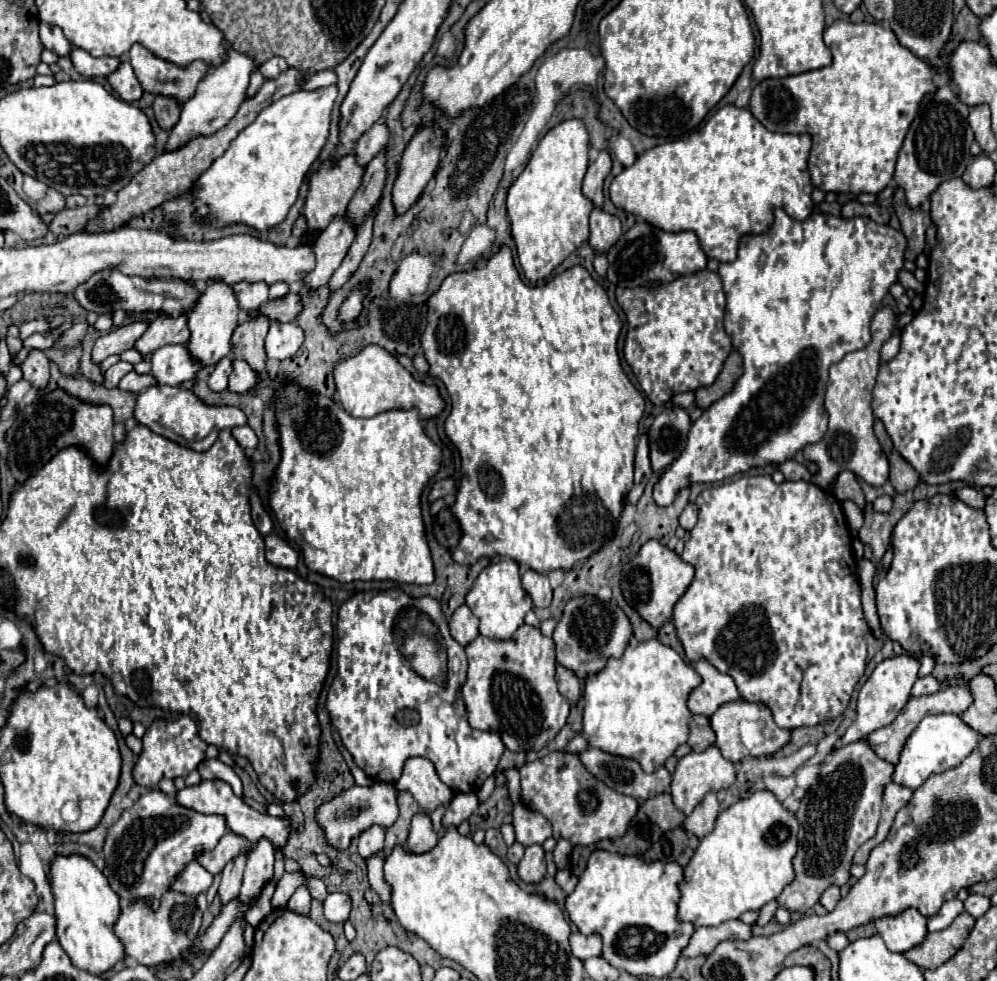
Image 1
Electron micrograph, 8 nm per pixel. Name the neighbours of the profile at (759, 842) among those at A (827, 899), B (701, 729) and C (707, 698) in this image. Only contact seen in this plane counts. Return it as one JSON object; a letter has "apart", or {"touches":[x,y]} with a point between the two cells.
{"A":"apart","B":"apart","C":"apart"}

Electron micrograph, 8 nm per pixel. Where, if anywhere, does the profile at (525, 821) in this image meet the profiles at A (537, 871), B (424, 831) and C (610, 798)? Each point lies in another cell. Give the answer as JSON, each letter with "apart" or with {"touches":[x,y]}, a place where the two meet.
{"A":{"touches":[534,844]},"B":"apart","C":{"touches":[541,814]}}

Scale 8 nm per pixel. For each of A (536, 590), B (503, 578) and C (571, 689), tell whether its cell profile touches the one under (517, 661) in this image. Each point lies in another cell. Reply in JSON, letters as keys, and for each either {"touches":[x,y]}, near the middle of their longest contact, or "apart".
{"A":"apart","B":{"touches":[501,639]},"C":{"touches":[557,685]}}

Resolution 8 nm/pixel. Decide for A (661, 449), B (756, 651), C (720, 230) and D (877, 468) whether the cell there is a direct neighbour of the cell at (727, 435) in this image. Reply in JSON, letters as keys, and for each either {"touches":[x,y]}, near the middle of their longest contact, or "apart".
{"A":{"touches":[681,451]},"B":{"touches":[727,479]},"C":{"touches":[765,230]},"D":{"touches":[828,379]}}

